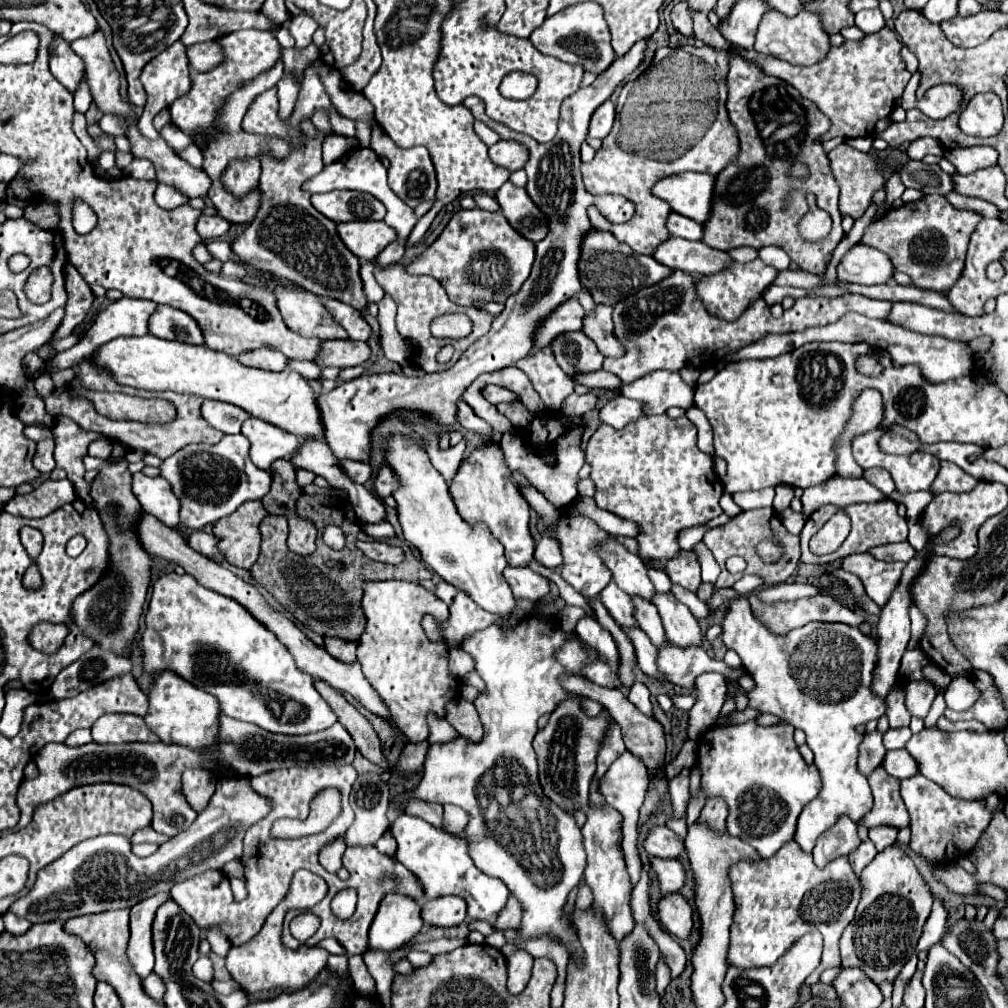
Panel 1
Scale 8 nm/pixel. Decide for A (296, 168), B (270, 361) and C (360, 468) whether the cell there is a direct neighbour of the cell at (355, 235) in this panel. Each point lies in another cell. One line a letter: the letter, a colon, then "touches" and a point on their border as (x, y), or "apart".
A: touches (346, 245)
B: apart
C: apart

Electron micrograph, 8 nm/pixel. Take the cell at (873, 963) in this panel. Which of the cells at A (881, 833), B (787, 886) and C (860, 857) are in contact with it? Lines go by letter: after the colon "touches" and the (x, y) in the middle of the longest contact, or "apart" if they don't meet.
A: touches (886, 846)
B: touches (851, 921)
C: touches (868, 863)

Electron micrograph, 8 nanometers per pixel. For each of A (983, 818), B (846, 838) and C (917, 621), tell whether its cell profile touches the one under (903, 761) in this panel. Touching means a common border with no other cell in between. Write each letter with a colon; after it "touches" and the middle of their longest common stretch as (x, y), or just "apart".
A: touches (910, 776)
B: apart
C: apart

